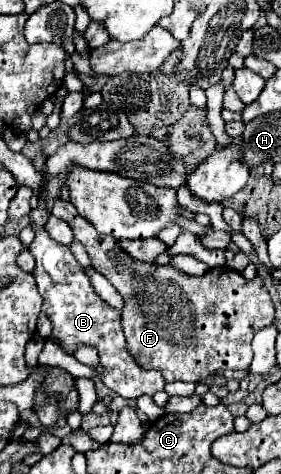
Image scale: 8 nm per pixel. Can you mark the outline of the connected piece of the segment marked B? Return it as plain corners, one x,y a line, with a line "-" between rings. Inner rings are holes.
46,181
42,183
40,191
40,201
34,211
30,211
30,225
34,229
34,241
28,247
28,251
36,259
36,267
32,271
38,293
42,295
42,311
50,317
52,321
52,335
60,343
60,347
74,355
82,345
90,345
98,351
100,357
100,377
102,383
118,393
124,399
138,399
140,395
154,395
158,391
164,391
164,379
160,377
160,371
144,371
132,357
128,355
128,347
124,343
124,333
120,327
120,311
116,311
110,305
104,305
100,297
94,295
92,285
80,267
80,263
74,259
70,247
56,243
48,231
46,231
46,221
50,213
46,211

